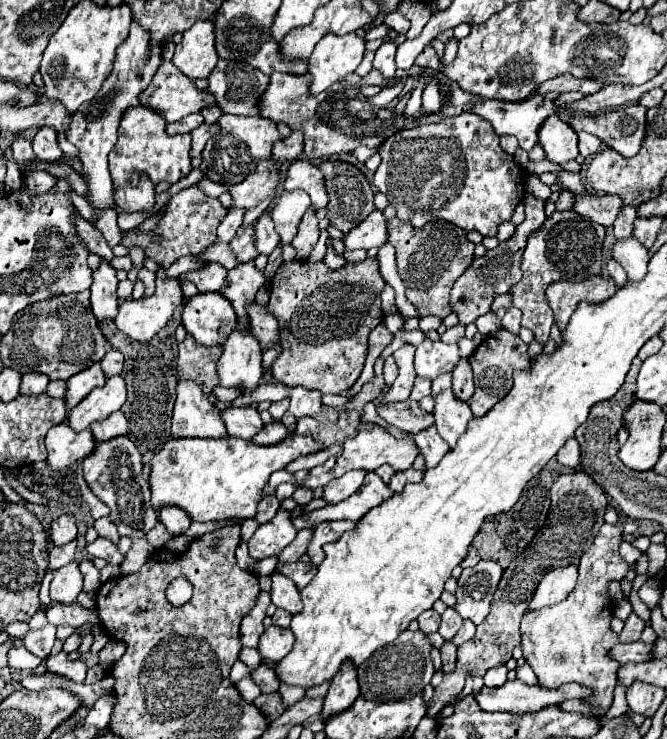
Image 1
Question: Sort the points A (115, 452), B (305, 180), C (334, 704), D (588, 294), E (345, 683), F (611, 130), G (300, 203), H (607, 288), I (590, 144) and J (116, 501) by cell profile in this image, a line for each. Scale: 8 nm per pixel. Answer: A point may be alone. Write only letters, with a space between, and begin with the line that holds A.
A J
B
C E
D H
F
G
I

